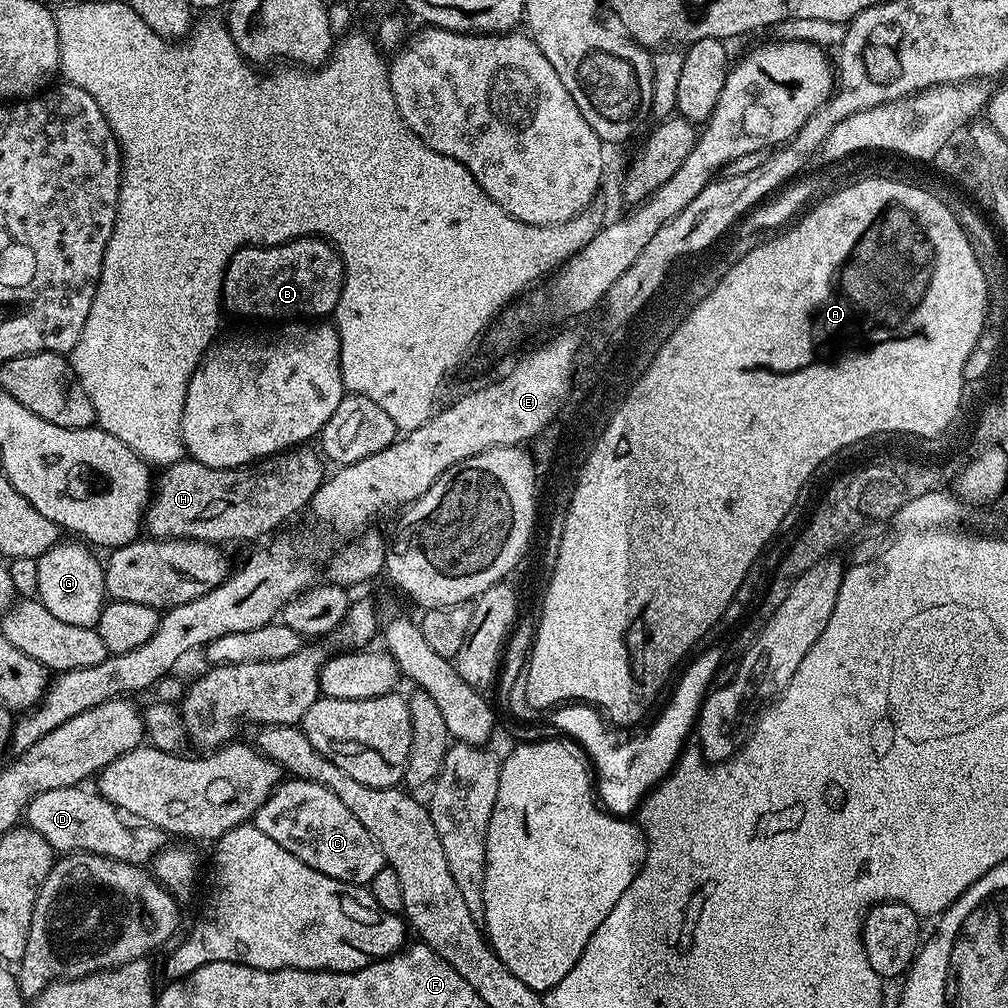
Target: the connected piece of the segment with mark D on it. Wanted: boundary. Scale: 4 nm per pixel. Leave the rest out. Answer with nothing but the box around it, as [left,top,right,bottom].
[27,786,166,865]

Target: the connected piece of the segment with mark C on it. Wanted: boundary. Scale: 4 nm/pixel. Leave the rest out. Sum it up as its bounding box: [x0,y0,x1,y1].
[254,778,386,886]

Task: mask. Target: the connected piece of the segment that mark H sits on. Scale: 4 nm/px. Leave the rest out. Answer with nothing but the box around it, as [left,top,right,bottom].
[146,446,326,546]

